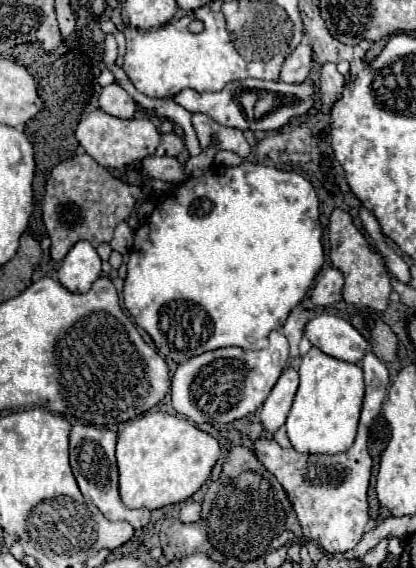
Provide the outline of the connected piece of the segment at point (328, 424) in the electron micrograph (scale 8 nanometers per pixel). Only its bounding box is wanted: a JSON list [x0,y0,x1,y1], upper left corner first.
[285,347,363,455]

